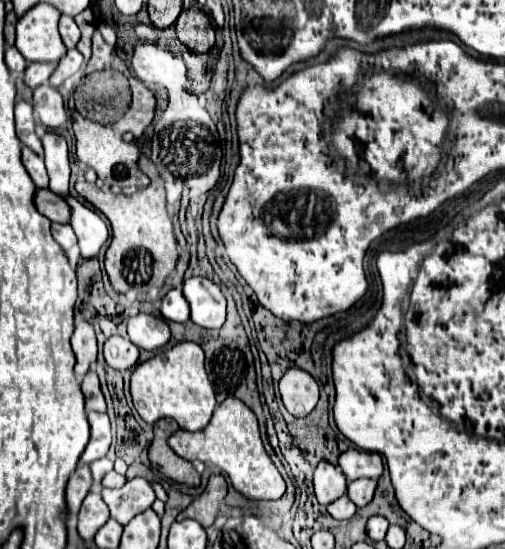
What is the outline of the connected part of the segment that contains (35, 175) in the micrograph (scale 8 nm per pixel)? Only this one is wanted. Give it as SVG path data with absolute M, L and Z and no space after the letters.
M26 146L22 148L22 162L30 174L30 178L34 180L34 184L38 188L48 188L48 174L46 174L46 168L44 168L44 158L30 152Z

